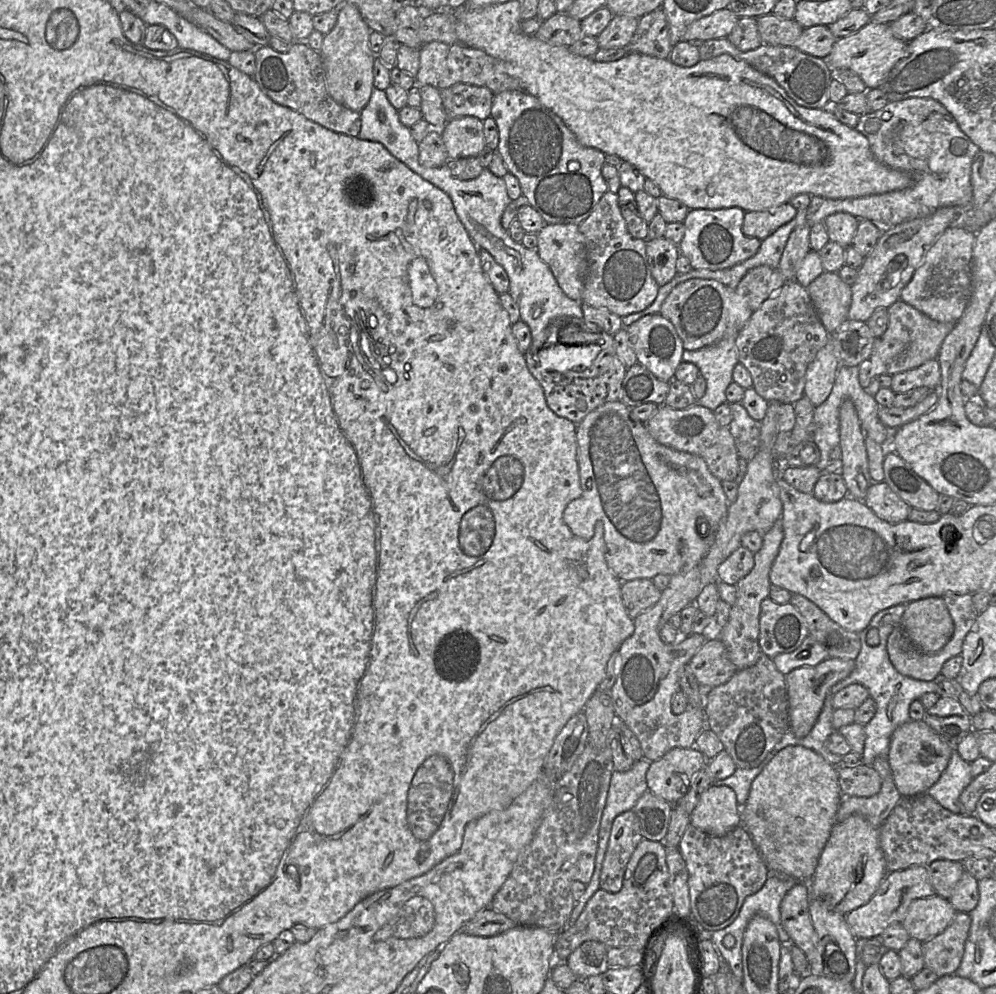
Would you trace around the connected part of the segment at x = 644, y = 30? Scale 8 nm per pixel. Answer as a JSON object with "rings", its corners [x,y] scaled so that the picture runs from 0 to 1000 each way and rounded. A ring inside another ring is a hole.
{"rings":[[[665,8],[642,18],[640,29],[627,48],[631,53],[672,58],[676,45],[673,41],[671,20]]]}

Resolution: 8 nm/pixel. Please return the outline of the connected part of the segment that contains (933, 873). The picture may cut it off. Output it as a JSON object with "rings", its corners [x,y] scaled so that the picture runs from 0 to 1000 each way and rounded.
{"rings":[[[955,865],[937,866],[931,875],[940,900],[952,905],[969,877],[967,868]]]}

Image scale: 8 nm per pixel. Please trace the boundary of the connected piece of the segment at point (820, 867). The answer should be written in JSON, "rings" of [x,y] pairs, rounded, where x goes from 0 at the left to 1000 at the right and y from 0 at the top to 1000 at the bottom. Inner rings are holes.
{"rings":[[[856,819],[839,827],[822,862],[819,876],[812,886],[814,903],[824,906],[831,914],[846,921],[872,907],[891,880],[890,866],[883,846],[884,833],[876,831],[864,820]]]}

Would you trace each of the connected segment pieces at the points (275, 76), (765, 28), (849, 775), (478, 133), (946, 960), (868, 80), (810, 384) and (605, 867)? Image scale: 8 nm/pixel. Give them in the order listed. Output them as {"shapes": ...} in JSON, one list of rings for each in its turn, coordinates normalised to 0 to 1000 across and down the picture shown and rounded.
{"shapes":[[[[307,41],[295,42],[289,52],[281,53],[269,45],[257,47],[255,80],[276,104],[303,115],[309,121],[340,135],[358,138],[362,130],[361,114],[353,112],[332,99],[327,90],[326,71],[320,51],[312,49]]],[[[773,13],[760,18],[765,43],[776,46],[797,47],[806,27],[797,19],[782,18]]],[[[863,768],[857,772],[839,772],[846,801],[874,802],[885,794],[885,783],[876,772]]],[[[469,117],[451,120],[443,131],[450,160],[479,158],[488,148],[485,123]]],[[[961,918],[954,931],[944,940],[926,949],[928,971],[942,983],[960,978],[968,961],[975,922]]],[[[873,22],[859,33],[842,38],[828,58],[835,70],[851,69],[860,74],[870,90],[882,89],[898,66],[909,56],[911,43],[900,38],[893,24]]],[[[834,337],[832,344],[822,352],[810,369],[808,376],[807,398],[817,409],[825,406],[833,397],[843,368]]],[[[636,815],[615,825],[602,877],[603,894],[613,898],[622,896],[630,868],[645,843],[643,825]]]]}

